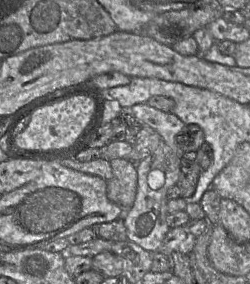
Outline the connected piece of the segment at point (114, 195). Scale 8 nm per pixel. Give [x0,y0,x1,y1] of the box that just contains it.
[107,159,137,211]

